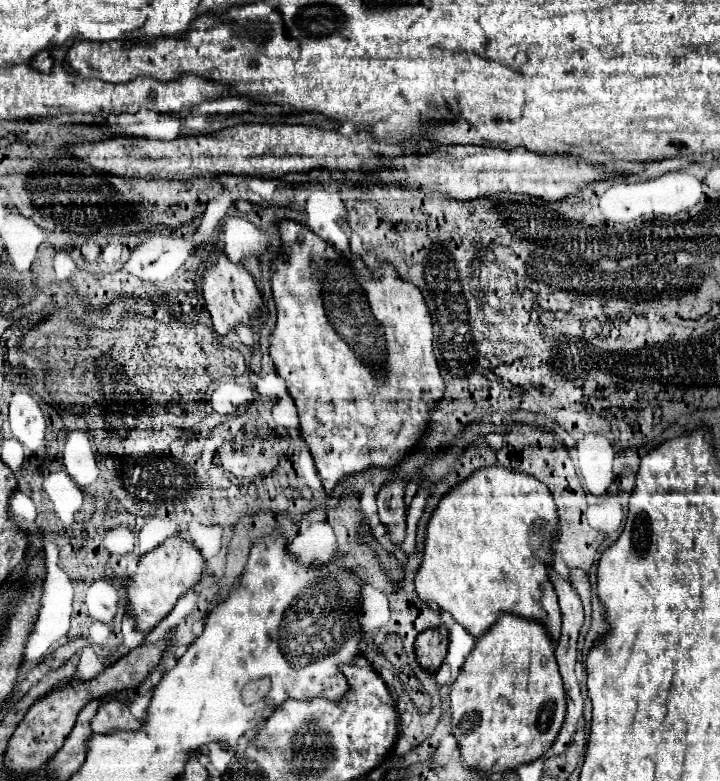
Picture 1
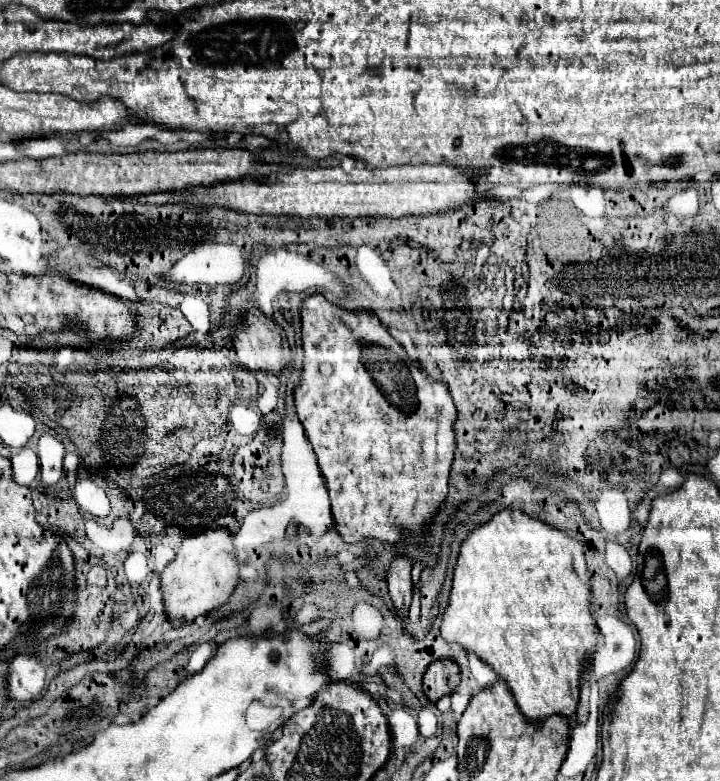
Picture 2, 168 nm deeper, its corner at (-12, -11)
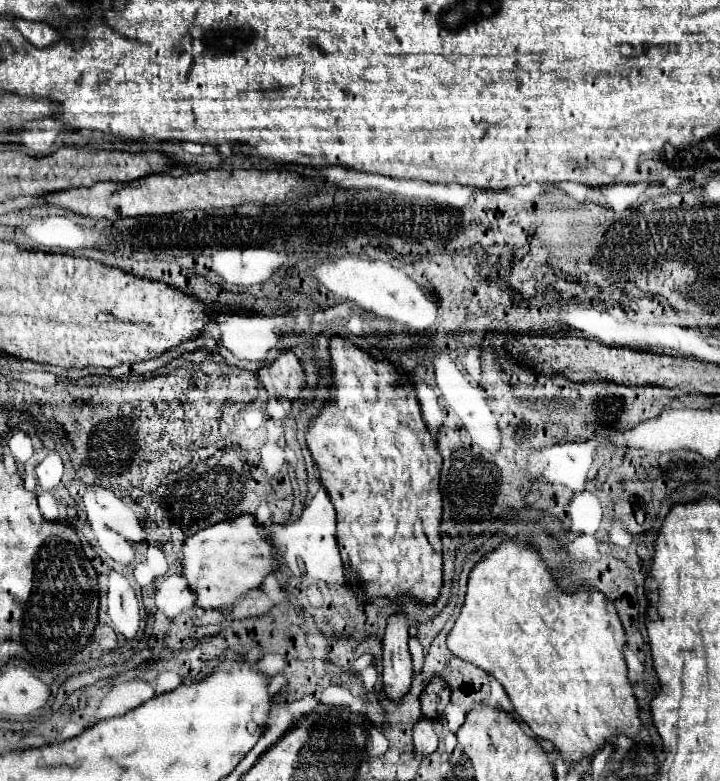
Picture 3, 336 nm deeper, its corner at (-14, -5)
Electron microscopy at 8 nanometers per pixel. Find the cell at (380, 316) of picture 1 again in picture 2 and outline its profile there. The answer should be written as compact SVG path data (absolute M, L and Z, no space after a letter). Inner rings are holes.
M316 293L310 295L302 301L302 349L304 349L304 365L302 365L302 375L300 383L294 387L294 401L296 401L296 413L300 423L304 425L304 431L308 435L308 441L314 447L314 453L318 457L320 471L326 479L330 501L332 501L332 515L338 533L344 537L346 543L356 543L360 537L376 537L382 543L396 543L402 539L402 535L412 533L414 543L422 543L422 527L432 519L436 509L444 503L448 495L448 475L450 467L454 461L454 451L456 451L456 433L454 433L454 423L456 423L456 407L450 395L450 389L444 381L434 381L432 375L428 375L426 369L422 369L418 363L414 363L404 347L388 333L388 329L380 323L376 313L360 309L360 311L348 311L332 301L328 301L324 295Z

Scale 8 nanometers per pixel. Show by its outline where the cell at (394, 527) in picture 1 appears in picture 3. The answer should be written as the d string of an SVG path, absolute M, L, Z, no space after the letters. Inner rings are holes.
M392 615L388 619L382 649L382 689L390 701L398 703L412 685L412 657L408 651L408 623L404 615Z

